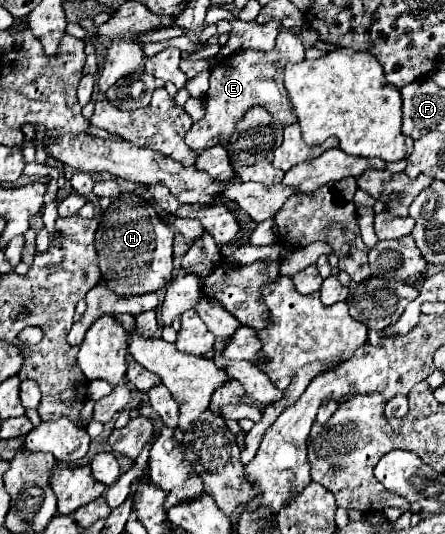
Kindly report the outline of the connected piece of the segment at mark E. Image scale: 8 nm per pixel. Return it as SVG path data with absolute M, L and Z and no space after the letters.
M281 30L277 36L277 44L271 52L239 52L235 56L227 56L219 60L209 78L209 90L205 96L205 116L191 126L185 134L185 142L191 150L203 152L207 144L217 138L221 146L227 146L231 134L237 124L243 120L245 112L253 106L263 106L279 124L289 126L295 122L295 114L291 112L287 94L283 92L283 68L289 60L301 62L305 58L305 46L297 34L289 30Z

